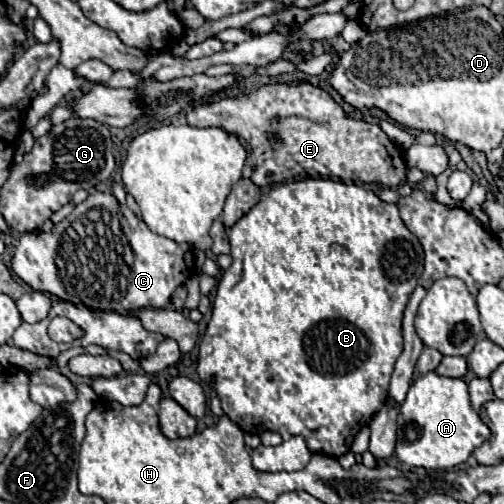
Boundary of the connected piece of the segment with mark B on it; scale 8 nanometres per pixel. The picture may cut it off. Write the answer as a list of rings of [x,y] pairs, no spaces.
[[[305,178],[273,186],[249,214],[245,214],[233,228],[229,228],[229,242],[231,242],[231,254],[235,252],[235,266],[231,264],[223,272],[223,278],[219,282],[219,296],[215,296],[213,302],[211,322],[207,324],[203,344],[199,344],[199,360],[197,360],[199,378],[217,392],[223,412],[235,424],[239,424],[243,432],[261,434],[265,430],[273,430],[279,432],[283,440],[289,440],[291,436],[303,436],[307,448],[315,454],[331,458],[347,454],[361,426],[369,424],[369,420],[385,404],[389,378],[393,374],[397,358],[403,352],[403,336],[401,336],[403,310],[423,274],[423,248],[417,236],[405,226],[395,204],[379,200],[371,190],[365,190],[363,186],[357,184]]]

